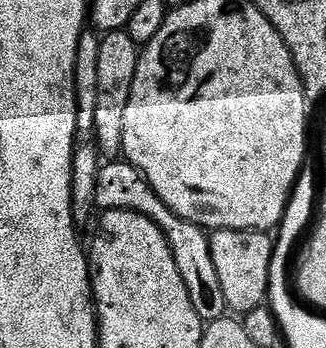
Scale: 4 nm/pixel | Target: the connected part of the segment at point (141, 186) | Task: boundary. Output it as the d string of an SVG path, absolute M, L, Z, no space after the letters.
M109 160L99 172L99 180L95 188L96 209L134 210L147 216L167 236L169 247L173 249L175 264L179 267L179 276L183 276L183 284L187 284L187 296L191 296L191 305L199 312L202 323L208 324L226 317L229 305L223 300L223 284L219 284L219 272L215 272L215 260L211 260L211 244L205 227L191 224L191 220L183 220L183 216L175 216L159 196L155 196L155 188L147 184L143 172L124 160Z

